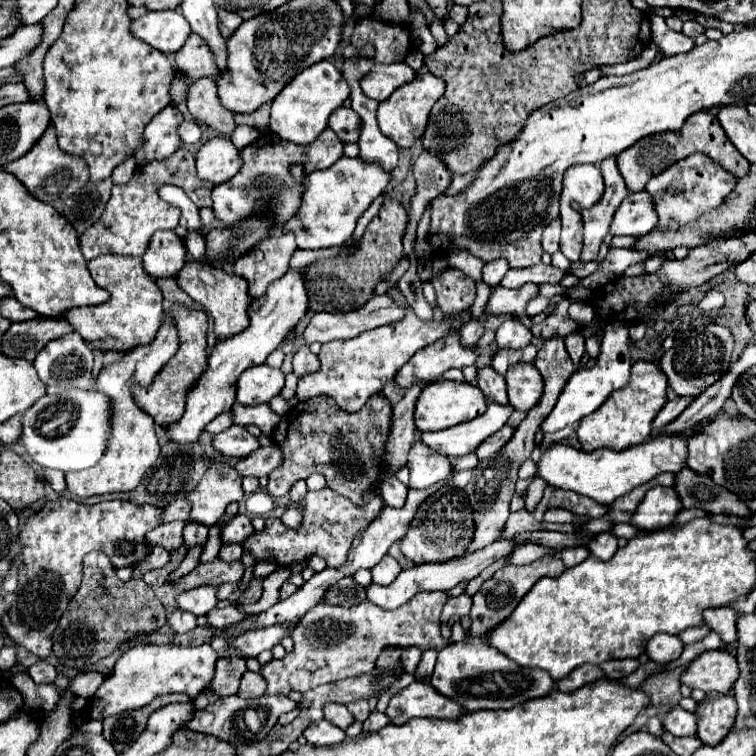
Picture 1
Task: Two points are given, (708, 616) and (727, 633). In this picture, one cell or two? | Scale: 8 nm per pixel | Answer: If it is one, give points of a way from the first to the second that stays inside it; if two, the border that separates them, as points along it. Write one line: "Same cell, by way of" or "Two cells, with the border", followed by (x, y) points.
Same cell, by way of (717, 628)

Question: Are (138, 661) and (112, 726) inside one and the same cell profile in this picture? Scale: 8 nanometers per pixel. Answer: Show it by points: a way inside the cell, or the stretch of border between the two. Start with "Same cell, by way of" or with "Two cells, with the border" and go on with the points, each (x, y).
Two cells, with the border (103, 721), (107, 717), (146, 707), (153, 699), (159, 698), (161, 695), (185, 694), (190, 697), (190, 700)

